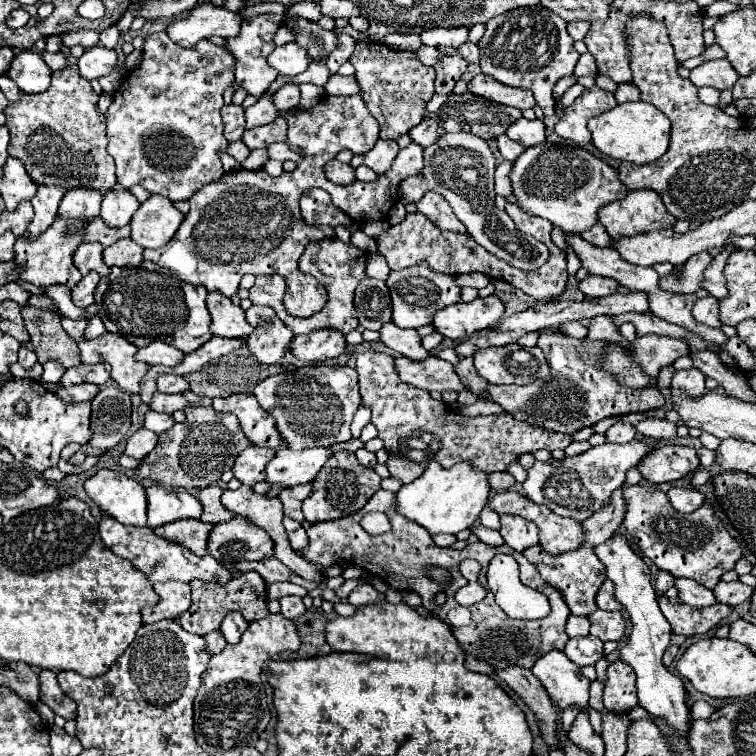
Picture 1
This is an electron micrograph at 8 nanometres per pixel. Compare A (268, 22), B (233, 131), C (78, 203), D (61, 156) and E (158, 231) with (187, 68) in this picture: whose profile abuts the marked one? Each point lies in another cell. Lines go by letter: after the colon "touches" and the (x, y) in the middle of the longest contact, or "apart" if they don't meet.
A: touches (233, 60)
B: touches (222, 125)
C: apart
D: touches (106, 148)
E: touches (163, 195)

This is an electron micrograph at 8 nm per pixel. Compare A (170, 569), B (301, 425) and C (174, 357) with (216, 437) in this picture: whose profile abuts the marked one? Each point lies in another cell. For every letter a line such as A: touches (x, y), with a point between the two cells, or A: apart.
A: apart
B: apart
C: apart

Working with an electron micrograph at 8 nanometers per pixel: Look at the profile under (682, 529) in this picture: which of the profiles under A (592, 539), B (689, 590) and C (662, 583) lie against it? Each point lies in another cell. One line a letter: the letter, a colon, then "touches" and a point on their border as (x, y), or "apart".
A: touches (625, 505)
B: touches (695, 581)
C: touches (668, 571)

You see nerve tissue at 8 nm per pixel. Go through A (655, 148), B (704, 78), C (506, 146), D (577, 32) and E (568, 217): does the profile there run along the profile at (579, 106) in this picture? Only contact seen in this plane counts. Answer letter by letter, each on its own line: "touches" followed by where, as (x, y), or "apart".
A: touches (595, 116)
B: apart
C: apart
D: apart
E: touches (575, 145)

